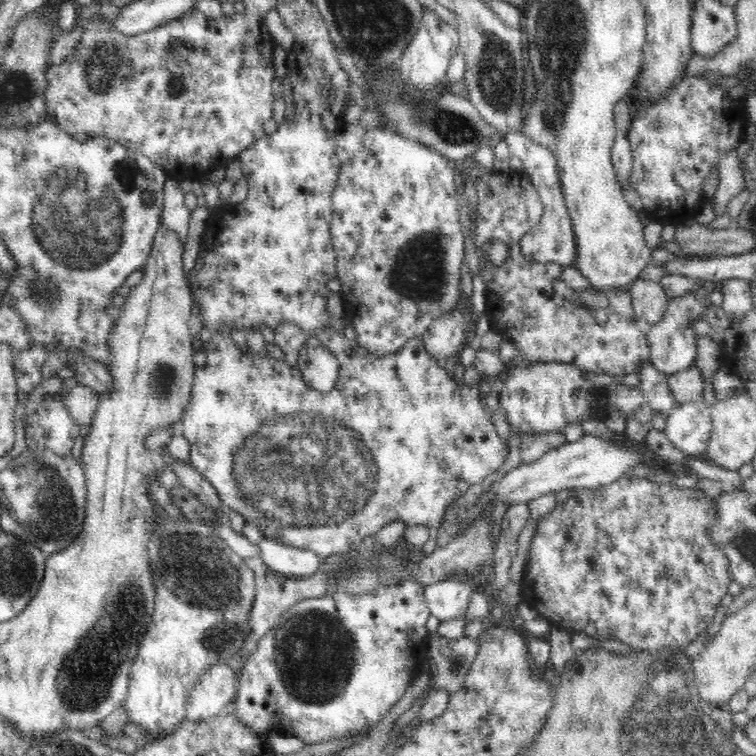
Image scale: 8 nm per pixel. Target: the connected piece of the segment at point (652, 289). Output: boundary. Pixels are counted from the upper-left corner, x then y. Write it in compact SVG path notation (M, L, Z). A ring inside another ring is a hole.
M638 277L631 283L630 296L634 307L634 318L647 327L657 323L665 315L669 298L660 283Z

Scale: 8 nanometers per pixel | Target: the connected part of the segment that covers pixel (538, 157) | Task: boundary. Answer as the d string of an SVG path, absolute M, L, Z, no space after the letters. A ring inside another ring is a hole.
M505 132L504 141L509 146L511 156L518 157L524 163L522 172L530 178L544 205L540 222L520 239L522 254L532 262L553 262L562 267L573 266L575 234L571 216L568 214L564 195L562 195L562 185L560 185L560 176L554 155L550 153L550 148L540 143L534 143L534 139L526 137L523 132Z

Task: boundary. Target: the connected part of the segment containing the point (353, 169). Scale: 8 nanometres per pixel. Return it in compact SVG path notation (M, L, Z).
M390 127L366 129L362 147L351 154L351 161L346 162L340 168L340 174L338 174L337 183L331 196L333 213L329 222L331 243L337 252L337 278L341 285L342 296L354 298L354 312L357 317L349 321L356 332L357 344L368 349L368 353L372 353L377 358L386 358L386 356L390 356L390 353L402 348L410 339L424 336L438 315L445 315L447 312L453 311L462 300L464 294L460 291L458 284L460 282L460 266L465 263L465 236L461 231L454 175L452 164L444 155L421 142L399 135Z

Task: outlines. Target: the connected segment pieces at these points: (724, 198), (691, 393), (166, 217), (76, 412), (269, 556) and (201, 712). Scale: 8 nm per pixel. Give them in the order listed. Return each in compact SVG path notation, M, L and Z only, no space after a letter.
M736 148L726 151L717 162L720 171L719 185L713 197L712 207L716 217L724 213L730 198L745 190L743 168Z
M695 365L668 376L667 384L678 405L684 402L696 402L698 398L703 398L705 380L700 368Z
M167 178L163 186L161 222L173 230L181 242L188 238L190 208L184 205L184 190L178 181Z
M77 385L70 390L62 391L63 402L68 414L77 426L91 425L99 404L99 396L88 386Z
M264 537L258 544L260 557L271 571L283 575L308 576L320 569L322 558L310 549L294 548Z
M226 662L209 666L190 693L185 706L186 718L203 721L230 709L237 690L238 679Z

